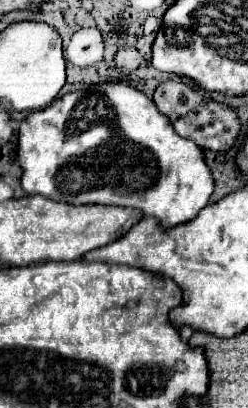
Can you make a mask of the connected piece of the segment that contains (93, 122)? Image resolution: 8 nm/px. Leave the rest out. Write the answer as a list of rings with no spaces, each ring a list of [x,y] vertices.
[[[102,83],[102,85],[90,85],[88,89],[82,91],[74,91],[68,93],[56,101],[52,101],[52,105],[48,105],[42,111],[34,111],[30,113],[22,123],[20,123],[20,135],[18,135],[18,163],[24,169],[22,173],[22,189],[30,195],[44,195],[50,197],[54,201],[62,201],[62,203],[72,203],[72,205],[116,205],[116,207],[132,207],[132,209],[140,209],[144,215],[152,215],[156,217],[162,227],[170,229],[176,227],[180,223],[186,223],[190,219],[194,219],[200,209],[204,209],[210,203],[210,195],[214,191],[214,177],[210,173],[210,167],[204,161],[204,151],[192,141],[192,139],[184,139],[180,137],[172,125],[170,119],[166,119],[162,113],[158,113],[154,101],[144,95],[142,91],[130,87],[128,83]]]

